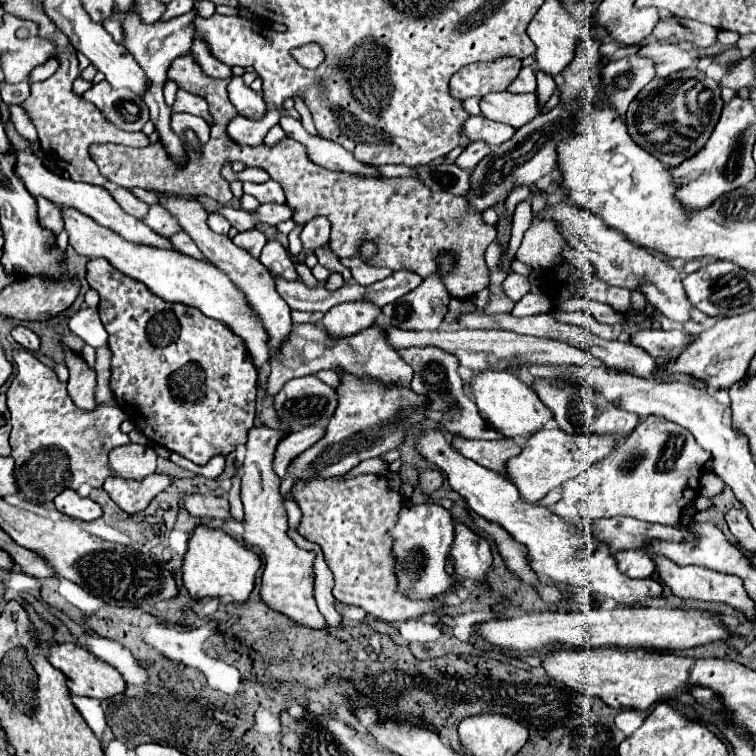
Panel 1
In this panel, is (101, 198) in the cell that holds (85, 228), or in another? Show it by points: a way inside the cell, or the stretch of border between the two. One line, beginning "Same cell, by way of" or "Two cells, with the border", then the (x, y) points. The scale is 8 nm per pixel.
Two cells, with the border (62, 208), (77, 209), (77, 211), (84, 213), (87, 217), (91, 217), (99, 225), (103, 225), (104, 228), (118, 233), (124, 240), (139, 245)

